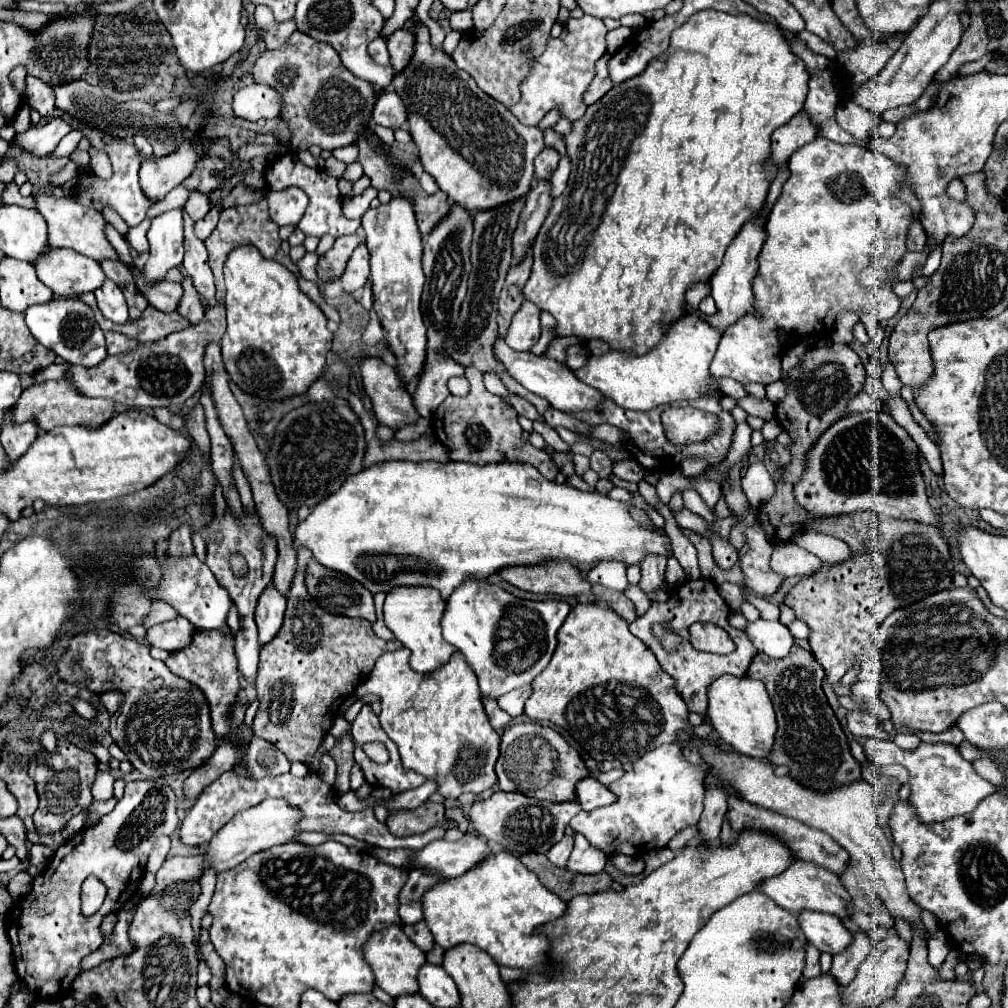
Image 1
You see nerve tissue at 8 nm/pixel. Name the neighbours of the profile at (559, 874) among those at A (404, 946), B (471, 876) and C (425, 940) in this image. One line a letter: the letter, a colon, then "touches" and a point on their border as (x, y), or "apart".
A: apart
B: touches (540, 880)
C: apart

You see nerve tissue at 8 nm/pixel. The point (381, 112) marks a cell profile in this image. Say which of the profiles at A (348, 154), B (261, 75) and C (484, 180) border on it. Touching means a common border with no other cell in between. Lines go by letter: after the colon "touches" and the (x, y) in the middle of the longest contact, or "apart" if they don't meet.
A: apart
B: touches (373, 107)
C: touches (403, 103)

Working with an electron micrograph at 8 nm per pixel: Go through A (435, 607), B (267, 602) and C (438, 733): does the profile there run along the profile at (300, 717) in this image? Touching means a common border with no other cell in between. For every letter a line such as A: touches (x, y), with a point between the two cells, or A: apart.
A: touches (400, 641)
B: touches (282, 623)
C: touches (373, 666)

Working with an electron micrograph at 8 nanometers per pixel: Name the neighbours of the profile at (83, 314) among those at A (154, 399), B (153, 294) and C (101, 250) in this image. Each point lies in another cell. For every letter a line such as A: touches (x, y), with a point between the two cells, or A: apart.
A: touches (88, 367)
B: apart
C: apart

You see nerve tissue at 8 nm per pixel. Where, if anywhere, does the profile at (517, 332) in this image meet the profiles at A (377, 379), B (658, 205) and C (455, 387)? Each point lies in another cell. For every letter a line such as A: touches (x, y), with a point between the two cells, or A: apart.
A: apart
B: touches (534, 304)
C: apart

